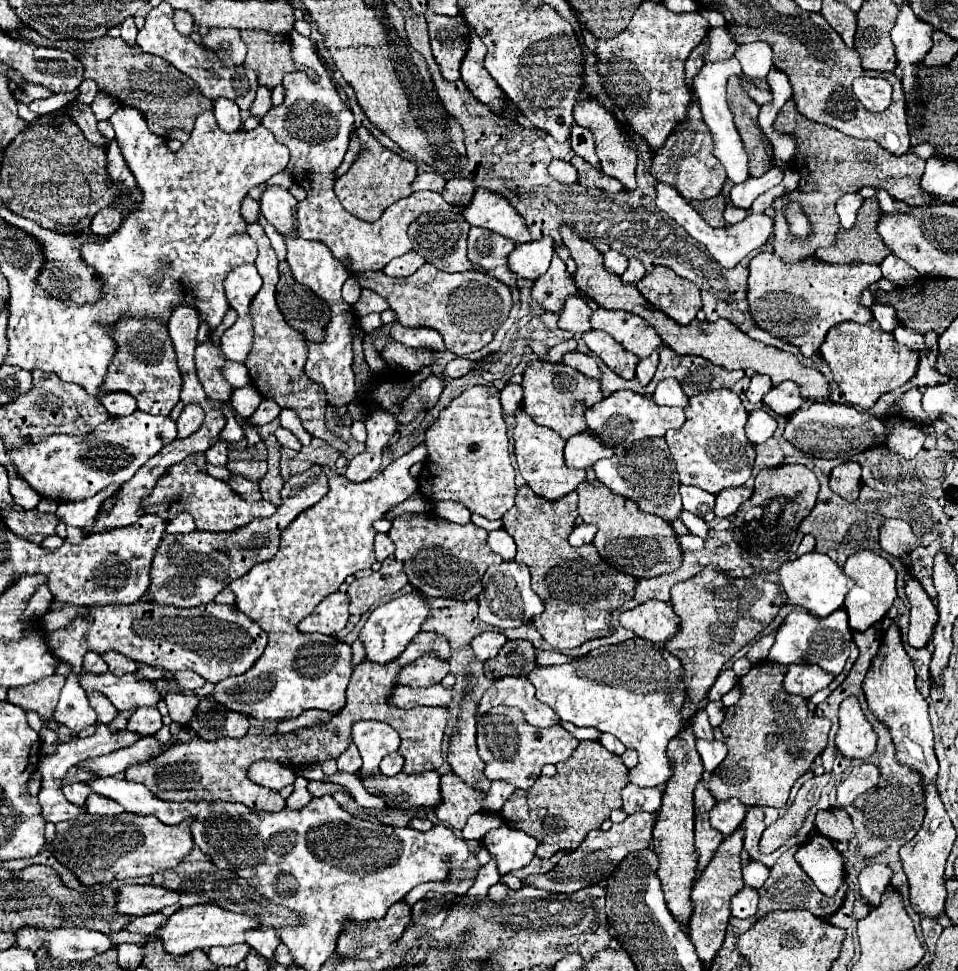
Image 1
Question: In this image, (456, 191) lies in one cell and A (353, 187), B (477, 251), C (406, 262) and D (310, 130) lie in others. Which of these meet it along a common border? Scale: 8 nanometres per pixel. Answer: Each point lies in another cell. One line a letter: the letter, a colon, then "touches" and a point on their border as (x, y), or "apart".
A: apart
B: apart
C: apart
D: touches (448, 202)

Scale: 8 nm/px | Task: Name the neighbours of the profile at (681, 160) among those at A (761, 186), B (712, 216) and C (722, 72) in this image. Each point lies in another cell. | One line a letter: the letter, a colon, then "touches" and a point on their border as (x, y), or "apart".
A: touches (729, 193)
B: touches (710, 197)
C: touches (712, 140)

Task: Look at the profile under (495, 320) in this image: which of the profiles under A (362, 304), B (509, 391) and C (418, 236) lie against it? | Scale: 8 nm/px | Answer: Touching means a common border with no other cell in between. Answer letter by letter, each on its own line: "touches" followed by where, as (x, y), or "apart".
A: touches (379, 295)
B: apart
C: touches (450, 271)

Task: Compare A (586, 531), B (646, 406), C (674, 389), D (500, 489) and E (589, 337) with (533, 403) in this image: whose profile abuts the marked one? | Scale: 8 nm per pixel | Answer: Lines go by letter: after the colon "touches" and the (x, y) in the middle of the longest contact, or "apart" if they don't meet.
A: apart
B: touches (587, 409)
C: apart
D: apart
E: apart

